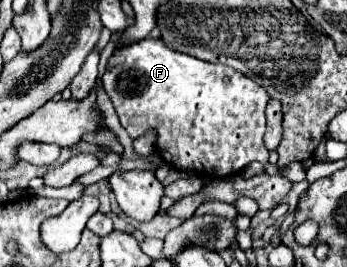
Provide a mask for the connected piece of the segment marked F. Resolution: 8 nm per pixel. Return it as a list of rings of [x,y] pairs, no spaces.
[[[141,39],[131,45],[115,49],[109,57],[107,71],[101,77],[107,95],[119,115],[121,125],[131,139],[143,135],[147,129],[157,131],[157,153],[161,159],[183,171],[191,171],[207,179],[227,179],[237,175],[251,161],[267,163],[269,151],[263,143],[265,135],[265,105],[269,95],[255,81],[225,65],[199,61],[191,55],[179,53],[163,43],[163,39]]]

